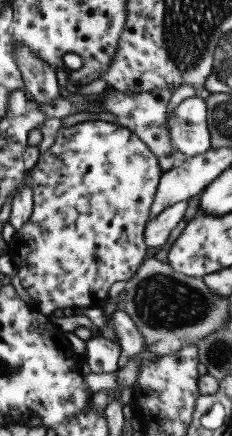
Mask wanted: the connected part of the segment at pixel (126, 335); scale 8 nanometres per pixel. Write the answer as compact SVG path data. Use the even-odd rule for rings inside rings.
M121 308L115 312L112 321L114 322L114 327L116 327L115 334L118 338L118 344L121 346L121 355L118 361L118 369L120 369L124 368L129 358L144 352L146 341L144 341L142 333L136 327L134 320L126 312L123 312Z

